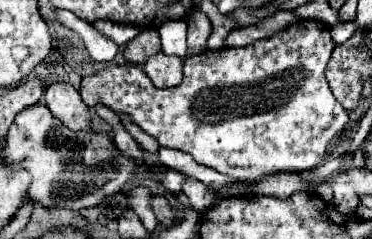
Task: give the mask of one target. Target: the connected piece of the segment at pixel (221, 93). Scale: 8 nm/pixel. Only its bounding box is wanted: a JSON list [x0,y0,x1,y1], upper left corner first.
[80,19,349,181]

